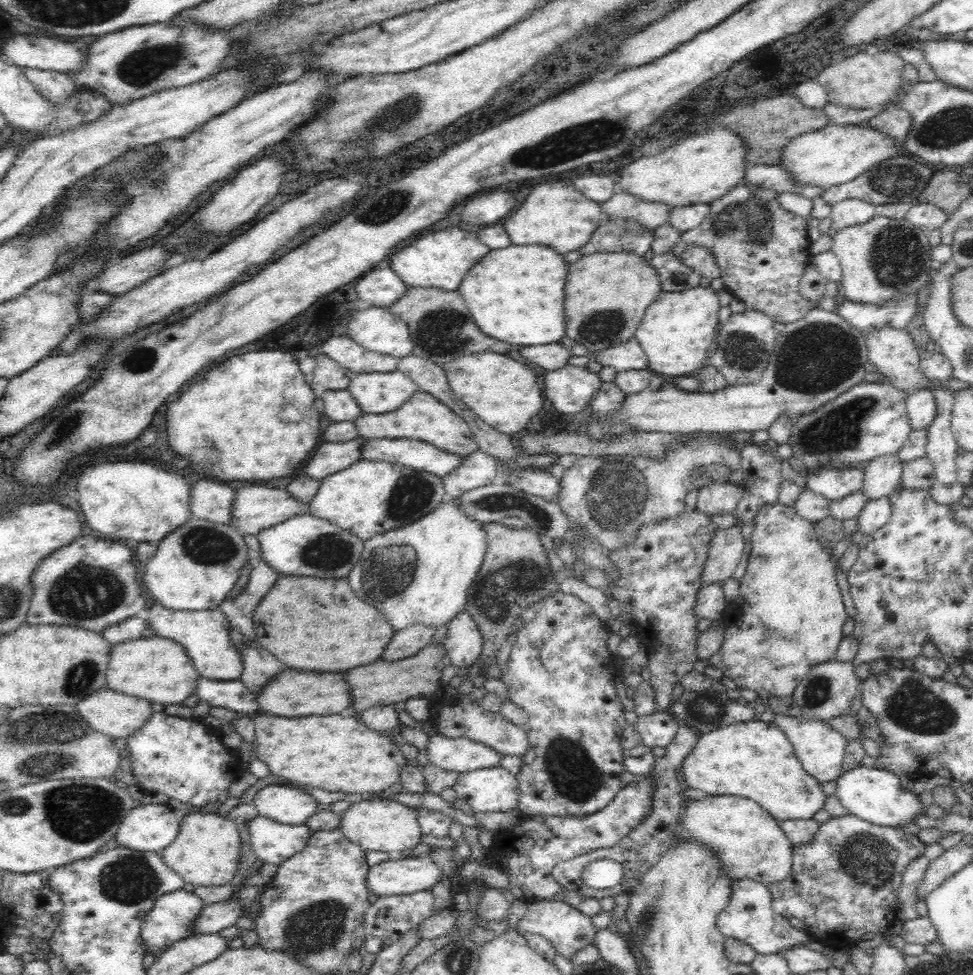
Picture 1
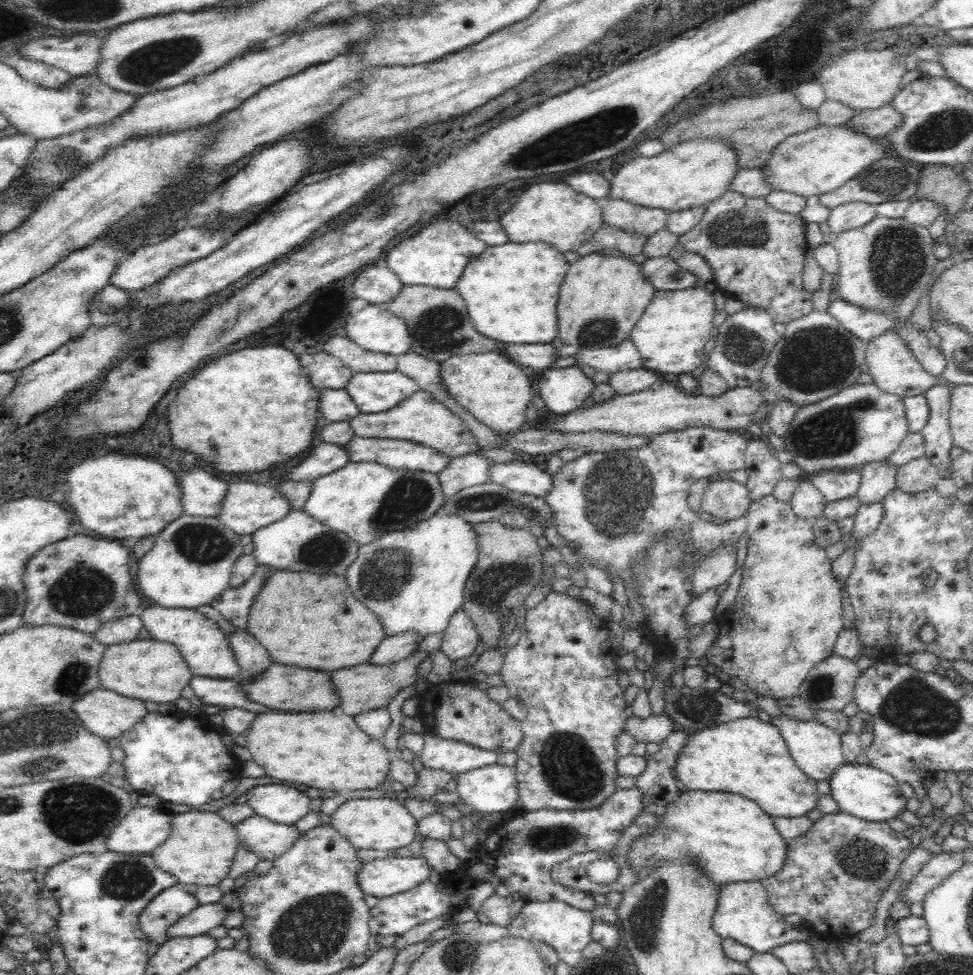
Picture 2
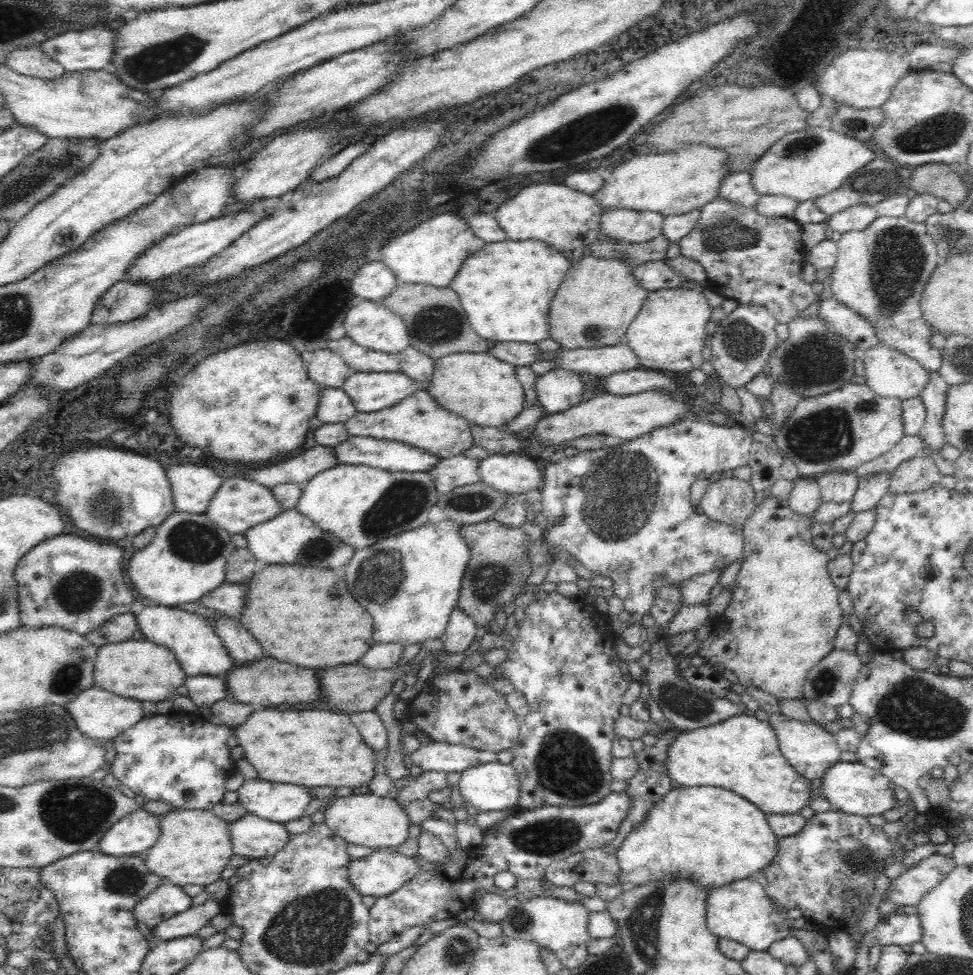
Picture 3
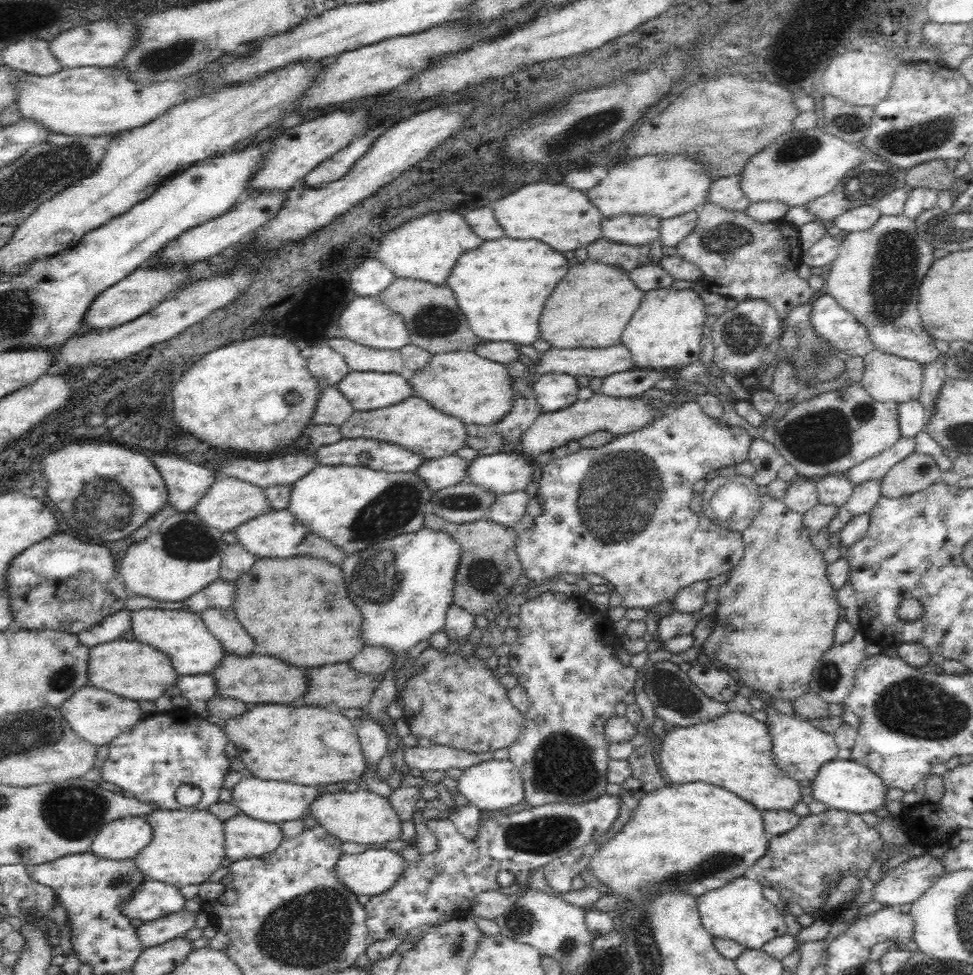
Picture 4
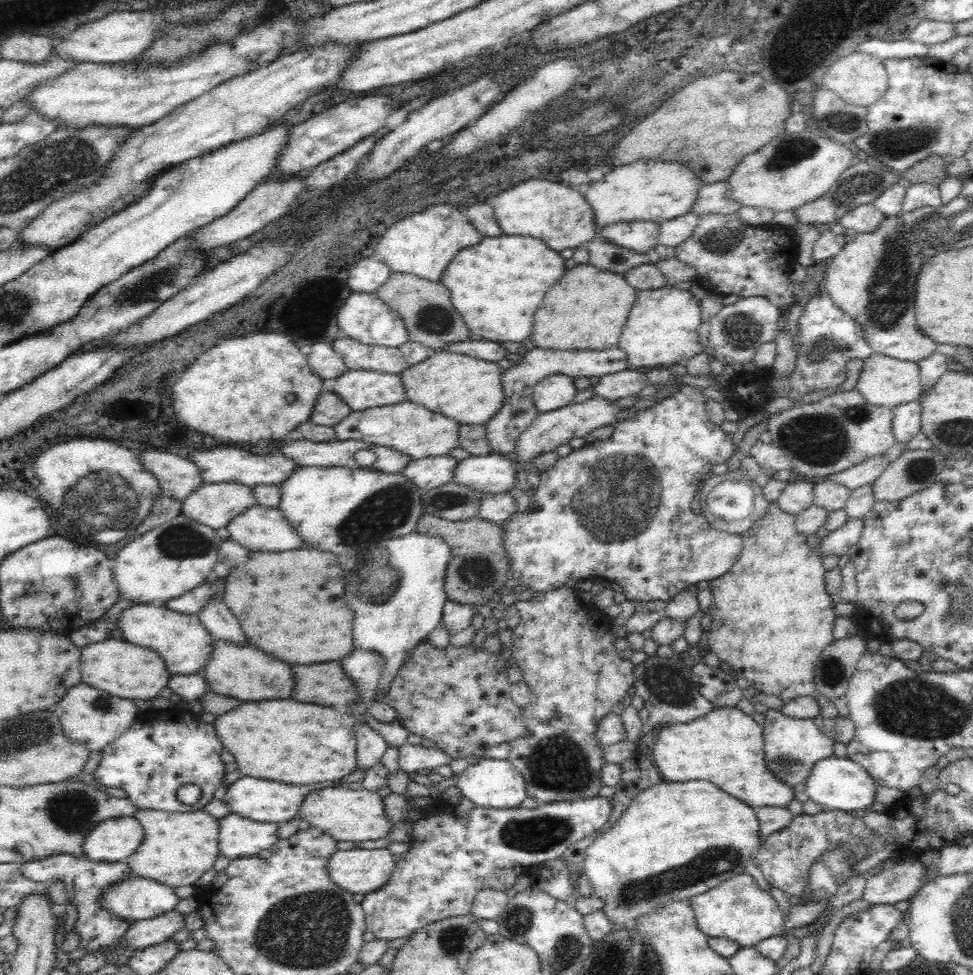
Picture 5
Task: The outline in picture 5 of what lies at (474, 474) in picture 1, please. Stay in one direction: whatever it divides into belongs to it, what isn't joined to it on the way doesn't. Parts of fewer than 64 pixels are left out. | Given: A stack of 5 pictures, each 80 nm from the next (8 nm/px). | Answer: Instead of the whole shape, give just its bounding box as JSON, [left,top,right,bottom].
[400,455,457,491]

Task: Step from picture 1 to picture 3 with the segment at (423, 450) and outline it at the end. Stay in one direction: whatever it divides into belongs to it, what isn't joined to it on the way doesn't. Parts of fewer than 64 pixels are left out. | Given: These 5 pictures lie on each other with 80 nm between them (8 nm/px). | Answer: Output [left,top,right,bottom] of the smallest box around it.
[332,436,438,472]

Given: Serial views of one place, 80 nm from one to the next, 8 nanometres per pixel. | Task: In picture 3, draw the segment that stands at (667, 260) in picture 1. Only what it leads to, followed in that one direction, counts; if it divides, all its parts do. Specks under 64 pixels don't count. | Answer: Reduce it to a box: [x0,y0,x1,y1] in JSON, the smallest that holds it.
[632,260,685,292]

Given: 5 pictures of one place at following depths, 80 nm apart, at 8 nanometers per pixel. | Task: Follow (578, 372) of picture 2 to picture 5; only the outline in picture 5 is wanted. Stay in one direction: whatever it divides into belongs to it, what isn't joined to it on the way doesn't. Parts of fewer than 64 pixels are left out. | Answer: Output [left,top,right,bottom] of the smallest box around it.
[533,375,576,412]

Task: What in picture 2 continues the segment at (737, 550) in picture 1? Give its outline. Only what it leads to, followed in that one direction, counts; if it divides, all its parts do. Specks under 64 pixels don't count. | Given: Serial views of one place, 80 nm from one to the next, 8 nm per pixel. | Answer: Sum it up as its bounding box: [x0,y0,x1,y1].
[690,546,737,599]

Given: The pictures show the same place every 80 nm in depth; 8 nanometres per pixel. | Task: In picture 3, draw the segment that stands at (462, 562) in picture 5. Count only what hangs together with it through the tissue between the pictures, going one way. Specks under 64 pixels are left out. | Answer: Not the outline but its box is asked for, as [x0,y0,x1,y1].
[457,520,532,627]

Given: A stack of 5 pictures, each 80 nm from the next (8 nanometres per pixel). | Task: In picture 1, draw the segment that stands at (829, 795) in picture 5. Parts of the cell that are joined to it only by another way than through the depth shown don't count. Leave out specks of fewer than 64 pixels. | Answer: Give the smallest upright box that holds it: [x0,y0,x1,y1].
[834,766,922,827]

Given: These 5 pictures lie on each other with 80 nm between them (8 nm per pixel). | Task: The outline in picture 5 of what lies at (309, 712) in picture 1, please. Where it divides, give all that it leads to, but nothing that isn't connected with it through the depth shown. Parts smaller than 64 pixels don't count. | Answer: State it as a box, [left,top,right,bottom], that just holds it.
[200,637,294,702]

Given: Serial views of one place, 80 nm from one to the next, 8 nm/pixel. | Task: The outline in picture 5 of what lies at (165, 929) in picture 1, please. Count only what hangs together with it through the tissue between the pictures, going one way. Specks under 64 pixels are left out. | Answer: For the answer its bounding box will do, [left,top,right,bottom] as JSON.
[98,874,178,919]

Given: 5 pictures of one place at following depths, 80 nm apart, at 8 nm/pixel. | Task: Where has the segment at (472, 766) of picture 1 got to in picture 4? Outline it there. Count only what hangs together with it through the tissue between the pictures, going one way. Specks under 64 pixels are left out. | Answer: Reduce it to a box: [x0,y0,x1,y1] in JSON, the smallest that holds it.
[403,745,491,771]

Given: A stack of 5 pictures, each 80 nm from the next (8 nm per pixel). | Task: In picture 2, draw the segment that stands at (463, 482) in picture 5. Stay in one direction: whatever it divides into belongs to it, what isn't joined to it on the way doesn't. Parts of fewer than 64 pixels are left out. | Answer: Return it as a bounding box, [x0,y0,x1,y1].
[488,460,552,497]

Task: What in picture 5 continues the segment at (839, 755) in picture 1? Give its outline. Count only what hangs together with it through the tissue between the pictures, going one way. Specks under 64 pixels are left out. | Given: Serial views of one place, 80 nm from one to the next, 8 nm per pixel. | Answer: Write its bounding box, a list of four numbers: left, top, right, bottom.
[762,709,834,787]

